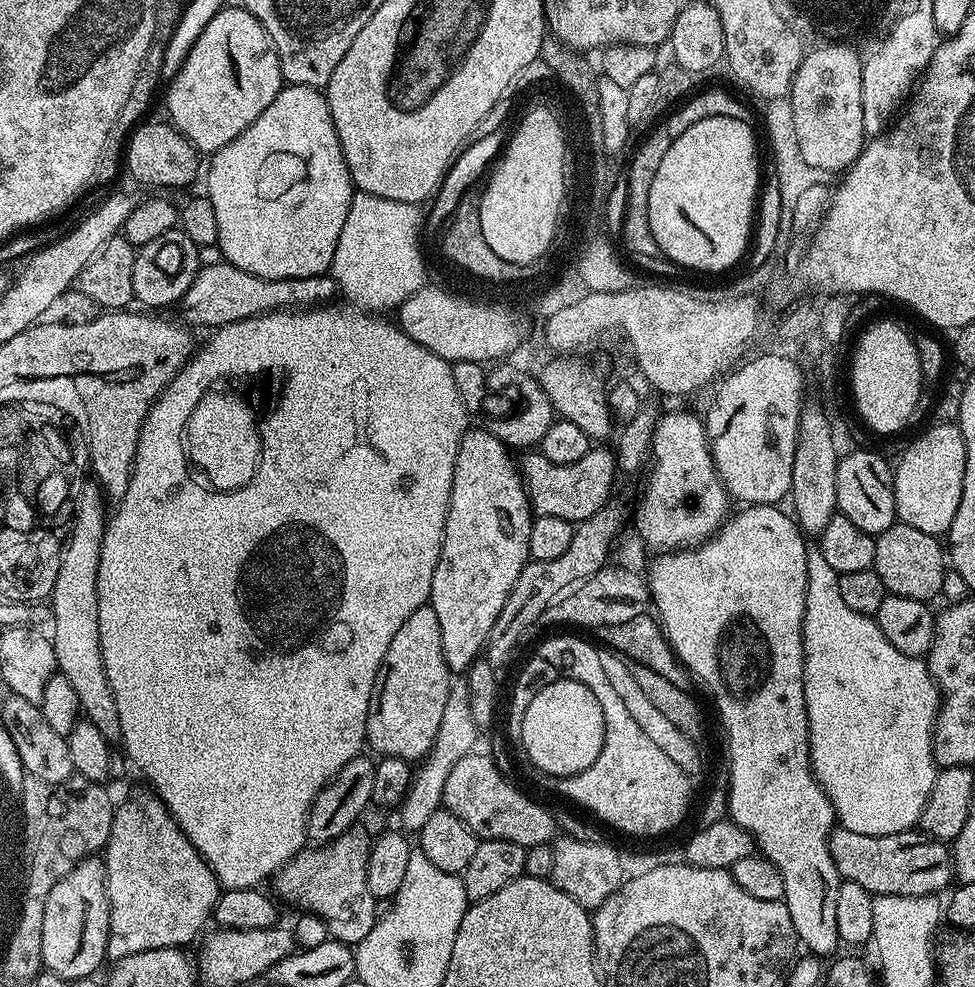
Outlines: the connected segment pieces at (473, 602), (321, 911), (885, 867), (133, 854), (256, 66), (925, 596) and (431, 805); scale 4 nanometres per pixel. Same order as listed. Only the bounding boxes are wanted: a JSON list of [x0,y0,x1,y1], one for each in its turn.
[[430,427,534,674],[274,822,378,946],[828,826,954,897],[102,792,222,962],[167,6,282,154],[872,522,946,602],[398,678,478,833]]

